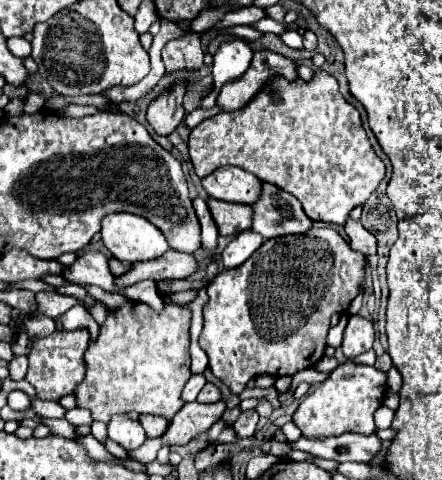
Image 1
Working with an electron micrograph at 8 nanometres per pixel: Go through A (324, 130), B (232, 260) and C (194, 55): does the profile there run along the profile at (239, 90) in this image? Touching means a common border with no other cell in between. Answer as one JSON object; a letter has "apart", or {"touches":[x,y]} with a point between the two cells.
{"A":{"touches":[259,92]},"B":"apart","C":"apart"}

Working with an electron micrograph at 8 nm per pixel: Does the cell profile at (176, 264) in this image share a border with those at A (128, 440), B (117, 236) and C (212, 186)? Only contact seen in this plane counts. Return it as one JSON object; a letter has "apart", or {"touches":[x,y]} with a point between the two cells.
{"A":"apart","B":{"touches":[153,258]},"C":"apart"}

